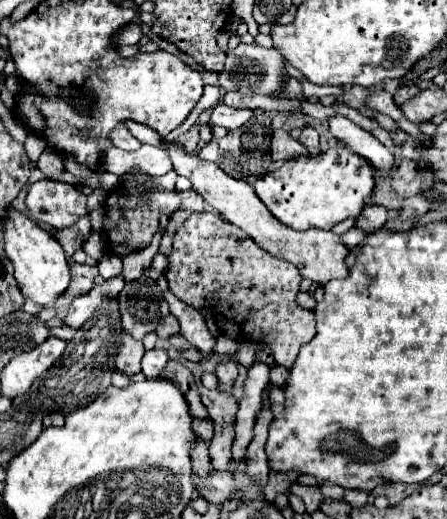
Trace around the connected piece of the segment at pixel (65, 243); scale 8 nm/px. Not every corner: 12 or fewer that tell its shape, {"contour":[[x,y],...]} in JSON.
{"contour":[[89,216],[75,226],[55,230],[67,256],[73,256],[91,234]]}

